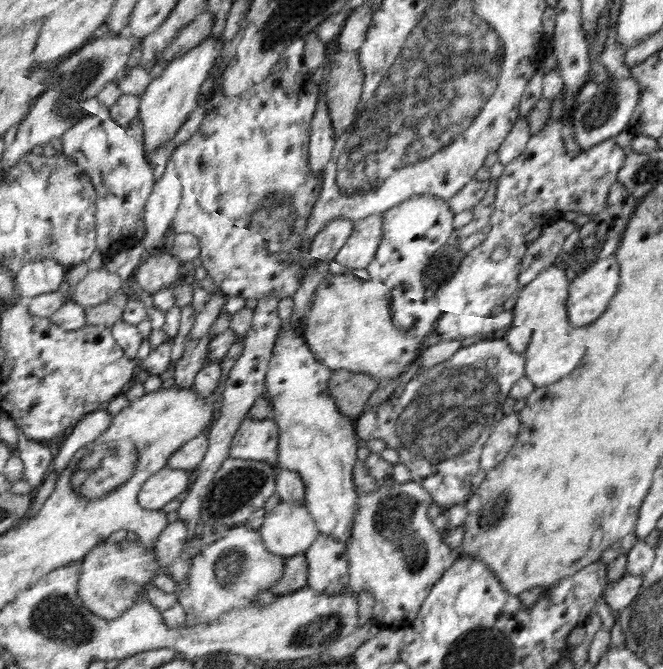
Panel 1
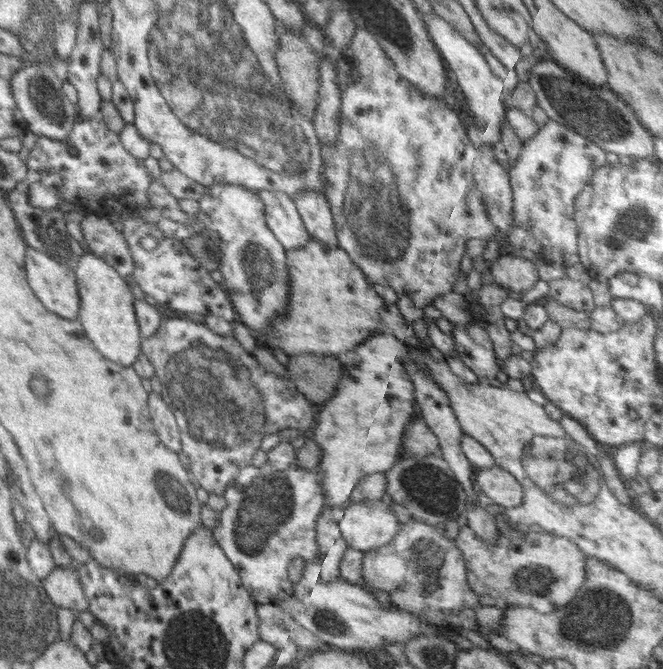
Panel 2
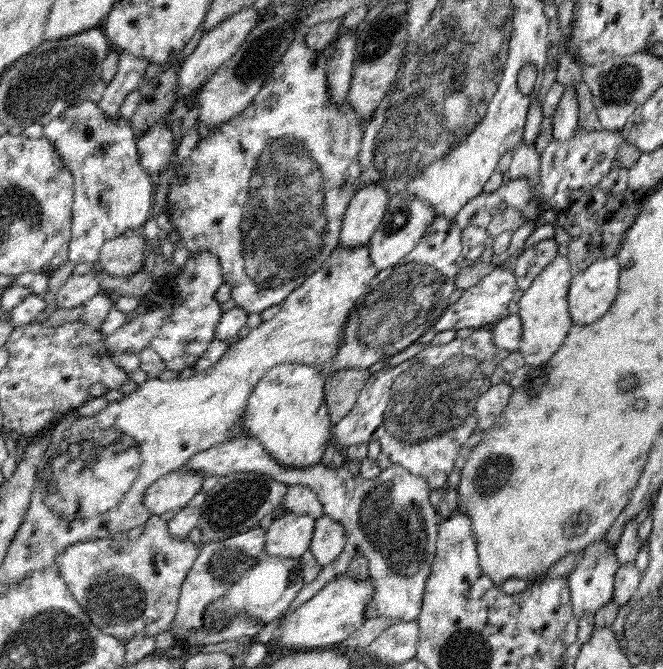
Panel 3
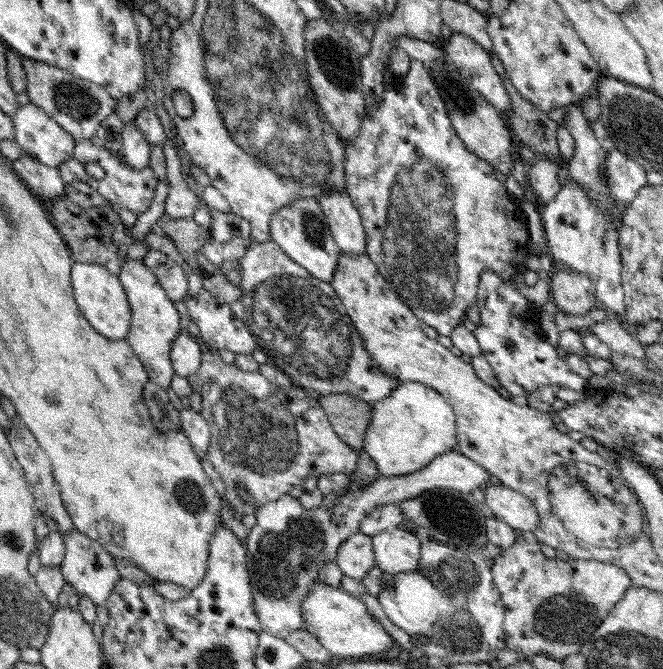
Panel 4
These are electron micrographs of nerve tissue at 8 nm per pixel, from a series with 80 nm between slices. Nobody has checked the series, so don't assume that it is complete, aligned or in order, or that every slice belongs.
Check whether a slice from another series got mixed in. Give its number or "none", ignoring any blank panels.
none

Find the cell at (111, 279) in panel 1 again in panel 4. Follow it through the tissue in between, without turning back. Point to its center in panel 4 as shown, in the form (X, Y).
(609, 331)

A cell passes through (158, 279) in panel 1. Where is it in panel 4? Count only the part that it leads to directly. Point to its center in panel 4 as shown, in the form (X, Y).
(571, 292)

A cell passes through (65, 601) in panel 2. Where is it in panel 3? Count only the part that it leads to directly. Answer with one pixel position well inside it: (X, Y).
(592, 581)

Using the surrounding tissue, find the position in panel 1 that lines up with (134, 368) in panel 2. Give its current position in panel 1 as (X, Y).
(533, 386)

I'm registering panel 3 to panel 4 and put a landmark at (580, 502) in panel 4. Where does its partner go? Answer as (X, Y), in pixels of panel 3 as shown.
(104, 472)

